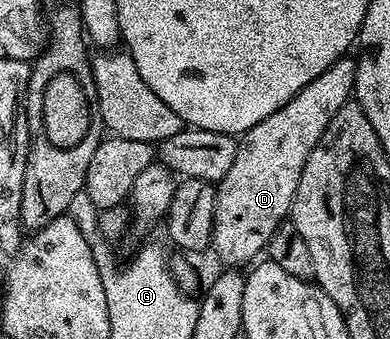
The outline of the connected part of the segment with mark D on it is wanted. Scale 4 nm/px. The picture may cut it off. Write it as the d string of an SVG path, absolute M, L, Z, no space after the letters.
M349 56L340 58L338 62L331 64L331 68L327 68L327 72L315 76L311 84L291 96L291 100L287 100L283 108L271 112L271 116L259 120L255 128L240 135L235 160L232 161L227 174L215 186L211 250L225 261L226 267L241 268L244 267L244 262L252 263L258 257L256 254L261 254L266 249L275 231L290 217L295 192L299 188L299 176L303 176L303 164L307 164L307 156L311 156L315 144L319 144L323 132L327 132L327 124L331 124L335 112L339 112L339 108L343 108L346 102L350 101L356 75L356 61Z

